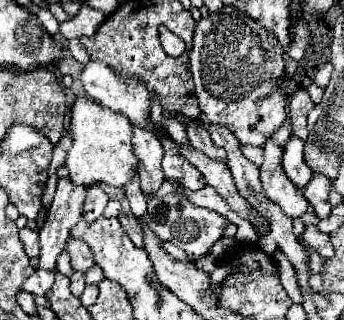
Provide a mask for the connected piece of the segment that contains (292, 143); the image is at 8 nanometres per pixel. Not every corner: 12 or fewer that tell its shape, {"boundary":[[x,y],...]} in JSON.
{"boundary":[[291,137],[285,145],[287,177],[303,189],[313,171],[303,159],[303,141]]}

